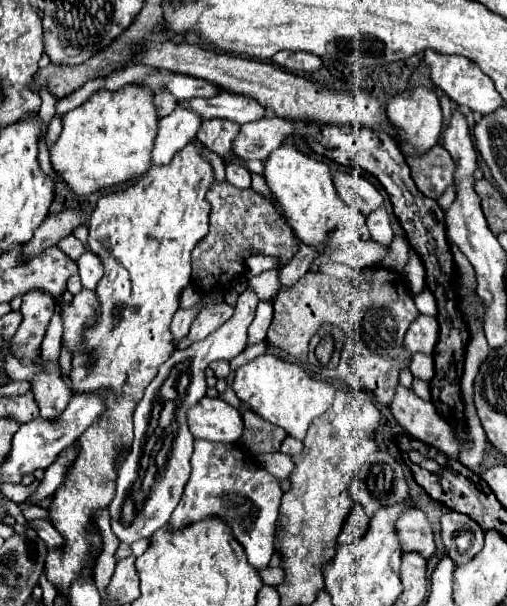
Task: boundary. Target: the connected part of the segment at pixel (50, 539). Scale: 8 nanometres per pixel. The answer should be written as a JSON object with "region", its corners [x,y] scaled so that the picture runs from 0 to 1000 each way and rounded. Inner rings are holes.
{"region":[[[61,858],[57,868],[77,881],[77,888],[93,898],[97,908],[124,908],[128,888],[112,878],[112,871],[101,868],[101,861],[93,861],[93,858]]]}

